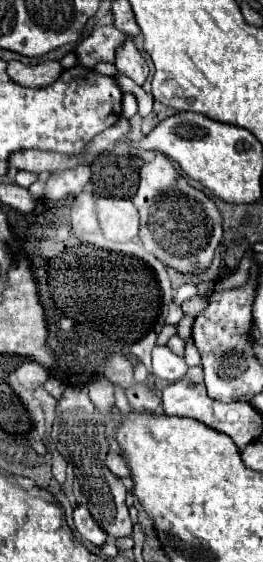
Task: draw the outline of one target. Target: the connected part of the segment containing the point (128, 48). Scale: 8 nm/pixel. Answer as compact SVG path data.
M126 38L118 48L116 48L116 60L114 60L116 68L120 74L128 76L130 80L134 80L138 86L144 84L144 80L148 78L148 64L142 58L142 54L138 52L138 48L134 46L134 42L130 38Z

